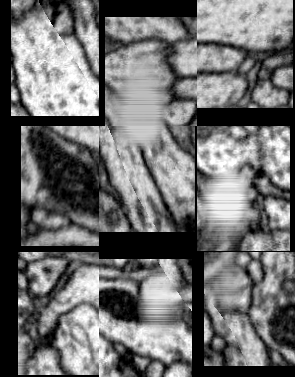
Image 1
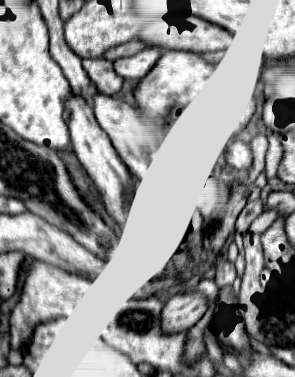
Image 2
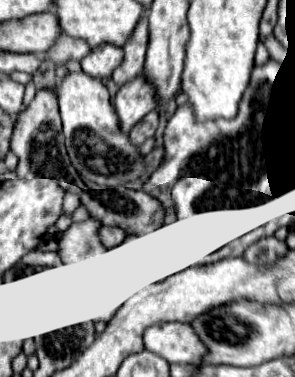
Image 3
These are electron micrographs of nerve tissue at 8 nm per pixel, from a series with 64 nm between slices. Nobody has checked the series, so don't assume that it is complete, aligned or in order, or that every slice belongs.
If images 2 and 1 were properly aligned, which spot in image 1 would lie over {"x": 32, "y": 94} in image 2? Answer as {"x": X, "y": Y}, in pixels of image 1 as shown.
{"x": 59, "y": 85}

